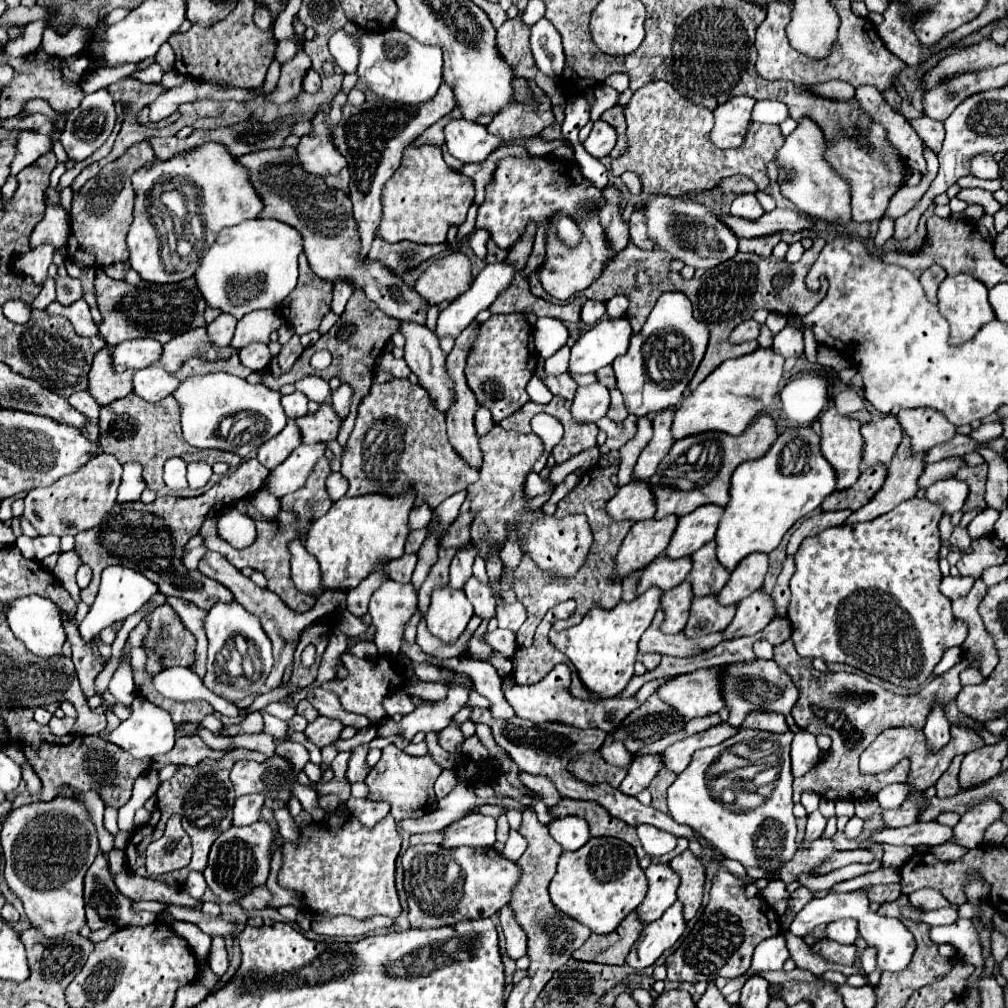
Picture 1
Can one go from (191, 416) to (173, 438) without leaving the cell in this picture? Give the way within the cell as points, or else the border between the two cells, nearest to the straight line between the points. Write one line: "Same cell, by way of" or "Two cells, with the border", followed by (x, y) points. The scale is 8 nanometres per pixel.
Two cells, with the border (173, 394), (174, 398), (179, 401), (183, 437), (189, 445), (199, 449), (228, 451), (239, 455), (239, 457), (242, 457), (242, 460)

